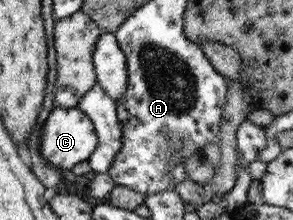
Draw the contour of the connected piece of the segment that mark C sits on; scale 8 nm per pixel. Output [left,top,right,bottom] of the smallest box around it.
[39,107,97,173]

